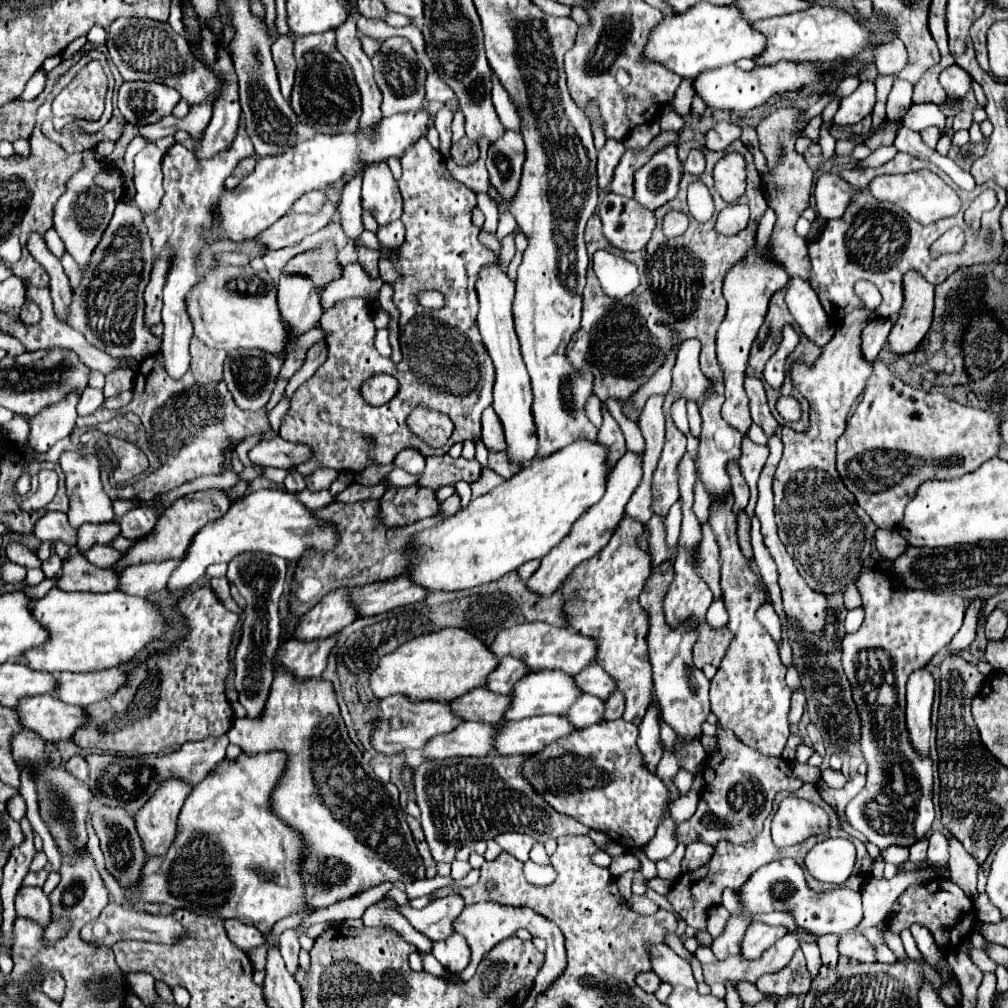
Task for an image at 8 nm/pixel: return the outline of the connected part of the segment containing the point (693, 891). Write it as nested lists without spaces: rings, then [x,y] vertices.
[[[770,814],[770,818],[766,818],[764,830],[750,844],[736,846],[736,844],[730,844],[730,842],[720,842],[716,846],[716,852],[714,852],[714,856],[712,856],[712,860],[708,864],[704,864],[696,872],[682,874],[676,880],[674,888],[666,894],[666,898],[672,904],[674,912],[688,926],[706,928],[706,908],[720,904],[720,896],[722,896],[724,888],[736,890],[738,886],[742,886],[742,882],[746,882],[746,878],[750,878],[750,874],[754,870],[758,870],[758,866],[764,866],[766,862],[782,858],[782,850],[778,850],[778,846],[770,838],[770,822],[772,822],[772,814]]]

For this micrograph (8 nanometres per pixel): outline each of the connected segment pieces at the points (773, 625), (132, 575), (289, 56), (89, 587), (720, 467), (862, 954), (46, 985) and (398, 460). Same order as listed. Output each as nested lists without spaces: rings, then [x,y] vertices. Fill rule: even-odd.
[[[766,602],[760,610],[758,610],[758,620],[762,622],[762,626],[770,632],[770,636],[774,638],[774,642],[776,644],[780,644],[780,632],[782,632],[782,628],[780,628],[780,618],[778,618],[778,614],[774,612],[774,608],[772,608],[772,604],[770,602]]]
[[[182,558],[176,560],[162,560],[162,562],[144,562],[126,566],[122,570],[122,586],[120,590],[132,596],[148,598],[154,592],[166,588],[172,572],[178,568]]]
[[[292,32],[284,34],[282,38],[274,40],[272,44],[272,58],[276,62],[280,86],[282,86],[282,96],[288,100],[290,90],[294,84],[294,72],[296,72],[296,60],[294,60],[294,40],[296,36]]]
[[[74,552],[62,566],[58,576],[58,588],[66,592],[110,592],[118,590],[120,572],[98,568],[90,564],[82,554]]]
[[[710,394],[706,398],[706,402],[700,408],[702,414],[702,434],[700,434],[700,446],[698,446],[698,458],[700,458],[700,474],[702,474],[702,482],[708,490],[708,494],[712,496],[722,496],[726,492],[730,492],[730,478],[726,474],[726,464],[730,460],[738,460],[740,458],[740,442],[742,442],[742,434],[728,426],[722,416],[720,416],[720,408],[722,408],[724,396],[718,394]]]
[[[848,930],[838,936],[838,954],[860,962],[874,962],[874,948],[858,930]]]
[[[50,972],[44,980],[42,980],[42,992],[46,994],[46,996],[50,996],[52,1000],[56,1000],[56,1002],[60,1002],[62,1000],[62,994],[64,994],[64,978],[62,978],[62,974],[58,974],[58,972]]]
[[[408,448],[394,458],[394,464],[404,468],[410,474],[420,474],[424,470],[424,460],[426,460],[424,454],[420,454],[416,448]]]

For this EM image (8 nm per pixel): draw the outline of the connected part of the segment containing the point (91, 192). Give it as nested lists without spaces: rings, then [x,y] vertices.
[[[84,150],[82,152],[86,166],[68,182],[66,192],[62,194],[62,198],[56,204],[56,214],[54,214],[54,230],[58,232],[58,236],[62,238],[66,252],[80,264],[80,268],[86,268],[90,262],[92,252],[96,250],[98,242],[102,240],[104,230],[110,224],[110,218],[114,214],[116,202],[114,196],[110,192],[98,190],[92,182],[94,174],[98,172],[98,166],[104,166],[104,158],[98,156],[94,150]]]

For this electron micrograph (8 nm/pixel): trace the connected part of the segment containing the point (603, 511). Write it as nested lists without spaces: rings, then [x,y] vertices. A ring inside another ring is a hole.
[[[626,452],[616,462],[614,470],[610,472],[606,494],[604,494],[602,502],[598,502],[598,506],[592,506],[590,514],[582,514],[582,518],[578,518],[578,522],[574,524],[574,530],[570,530],[570,534],[558,546],[554,546],[554,550],[550,550],[550,554],[546,554],[546,558],[542,558],[540,568],[528,578],[526,584],[538,594],[552,594],[560,588],[562,578],[566,578],[566,574],[570,574],[570,570],[574,566],[578,566],[578,562],[598,554],[598,550],[602,550],[608,544],[608,540],[614,534],[618,522],[622,520],[624,506],[628,504],[630,496],[638,488],[640,480],[642,480],[642,454]]]

